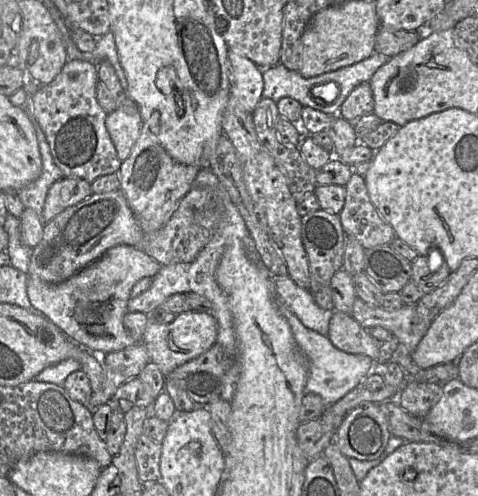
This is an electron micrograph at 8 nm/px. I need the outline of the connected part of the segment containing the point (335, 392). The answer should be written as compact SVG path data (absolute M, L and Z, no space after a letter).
M279 301L278 303L281 313L291 327L297 346L307 359L306 393L314 393L321 396L326 406L333 405L374 370L374 361L369 356L349 354L339 350L332 344L328 335L322 335L307 328L287 306Z

